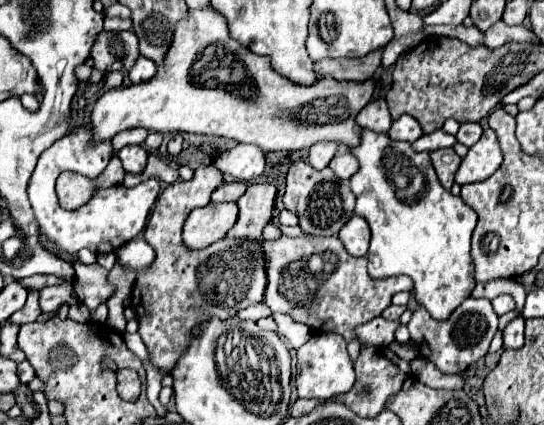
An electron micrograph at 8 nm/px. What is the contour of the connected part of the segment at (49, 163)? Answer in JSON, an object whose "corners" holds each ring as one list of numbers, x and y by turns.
{"corners":[[79,128,75,132,65,134,59,138,59,142,53,142,37,162,37,168,33,172,33,178,29,182,29,200,35,210,35,218,39,220,41,232,47,234,47,238,63,248,69,254,77,254,81,248,89,248,95,254,107,254,119,250,123,244,127,244,131,238,139,236,149,220,149,214,159,198,159,180,149,178,139,182,133,188,125,186,111,186,111,188,95,188,91,200,83,204,79,210,63,210,59,206,57,194,55,194,55,180,63,170,79,172,87,178,97,178,107,162,109,162,109,146,107,142,95,142,89,128]]}

